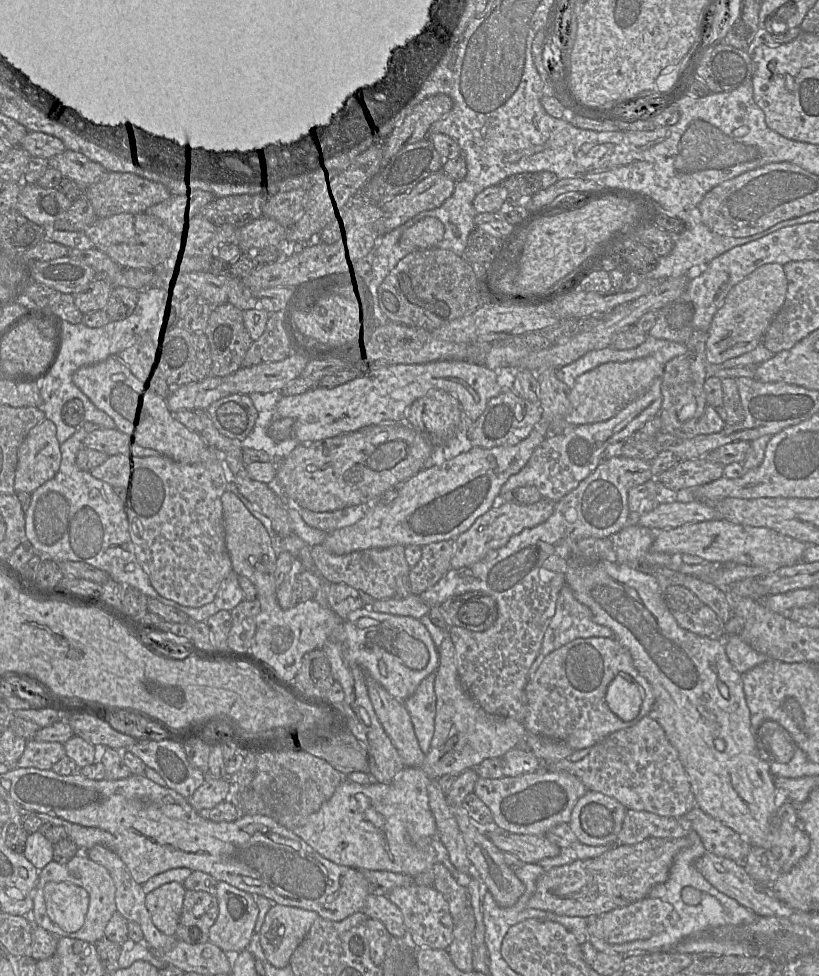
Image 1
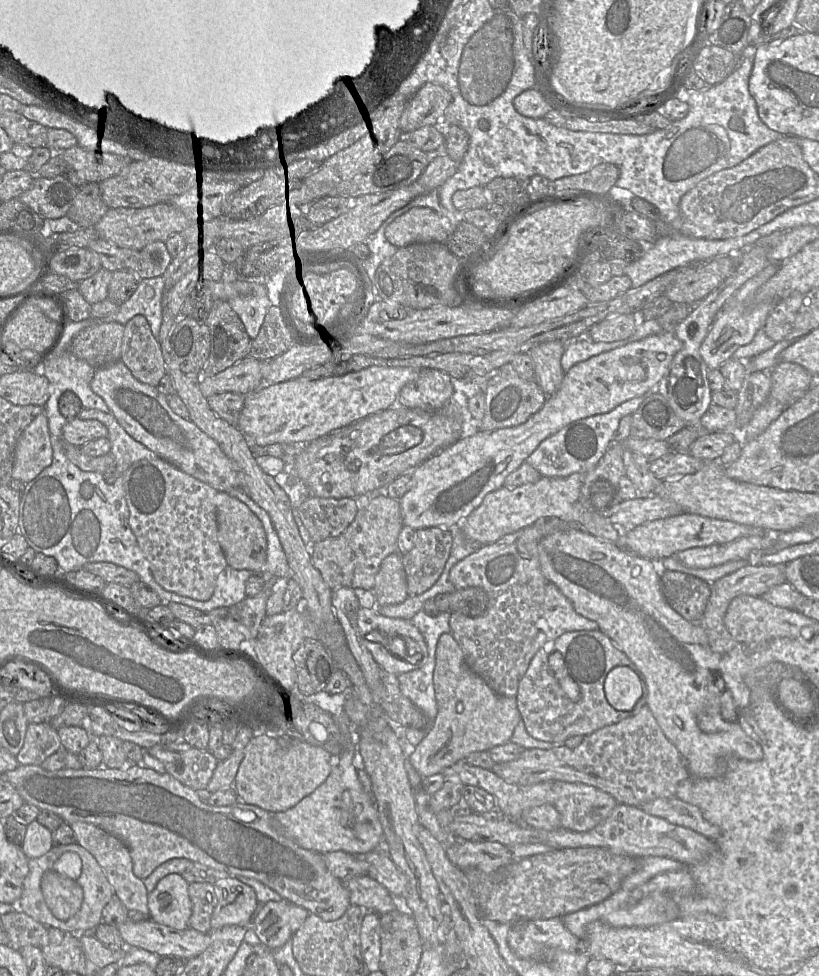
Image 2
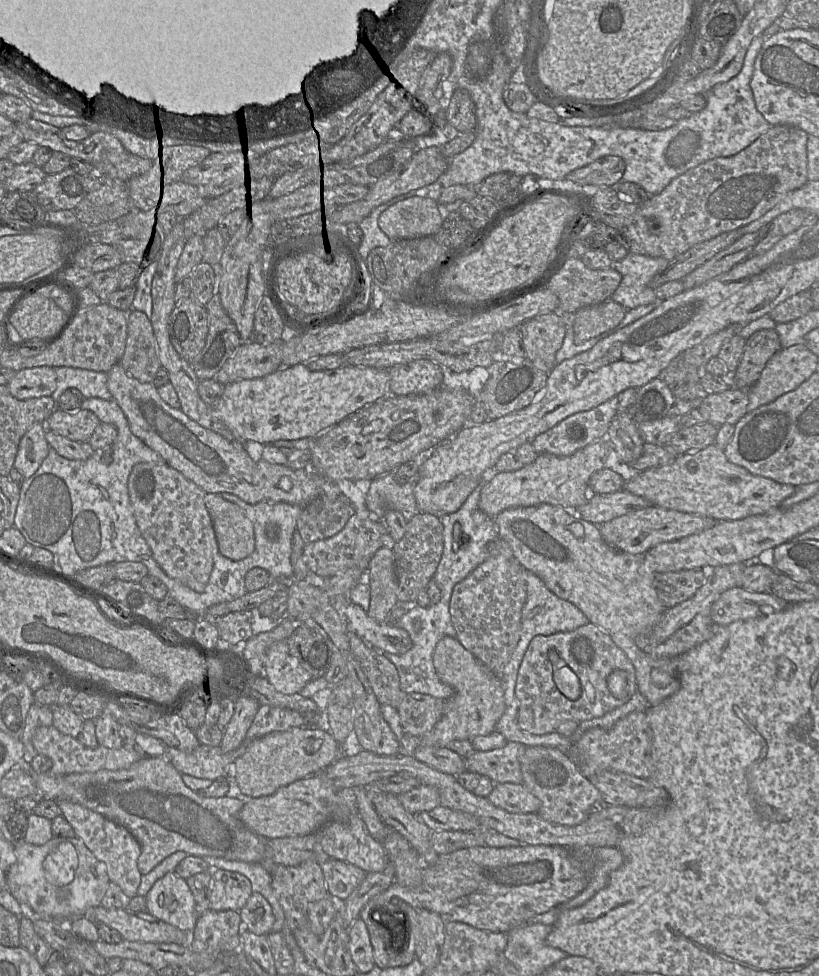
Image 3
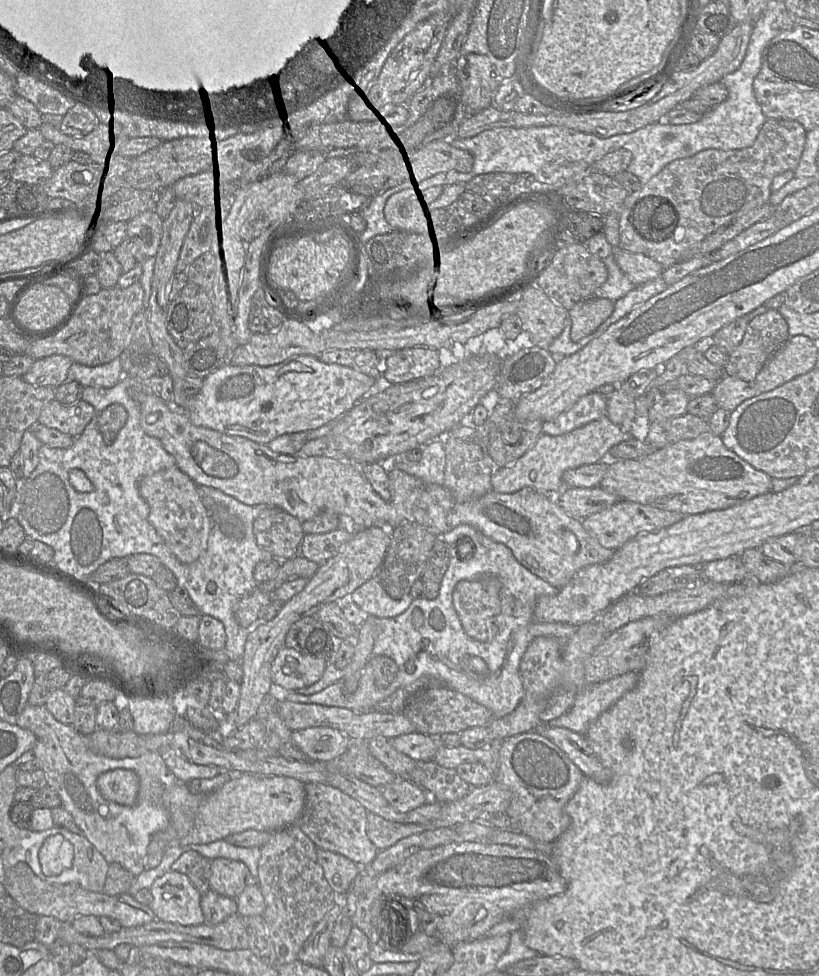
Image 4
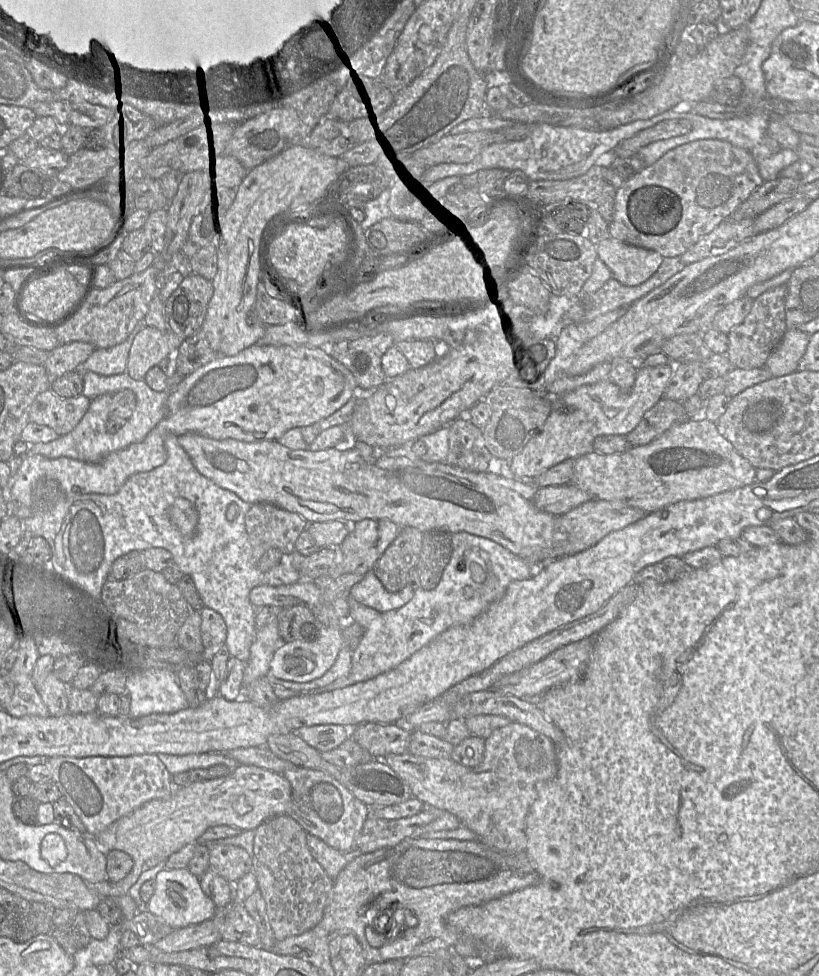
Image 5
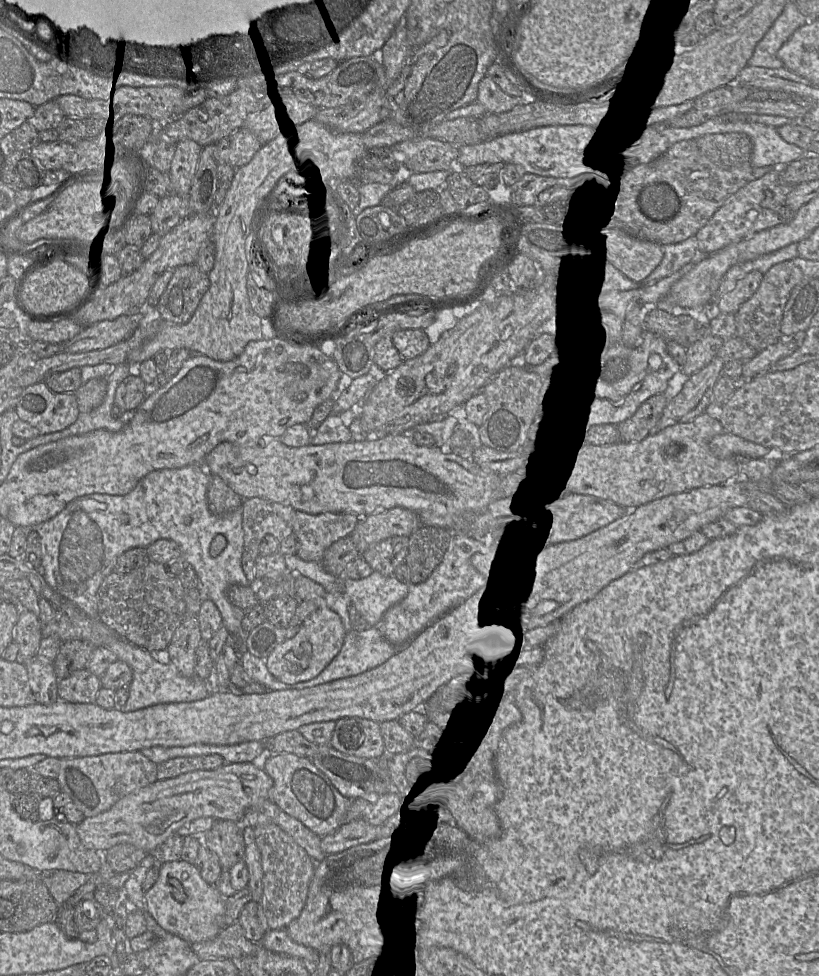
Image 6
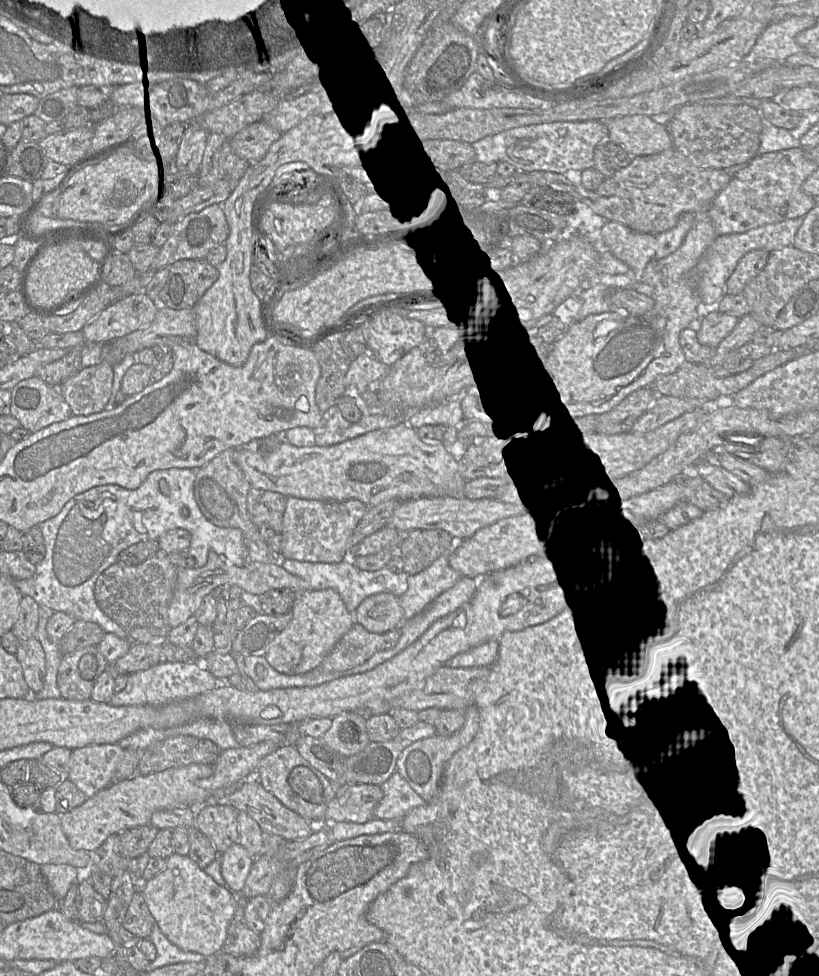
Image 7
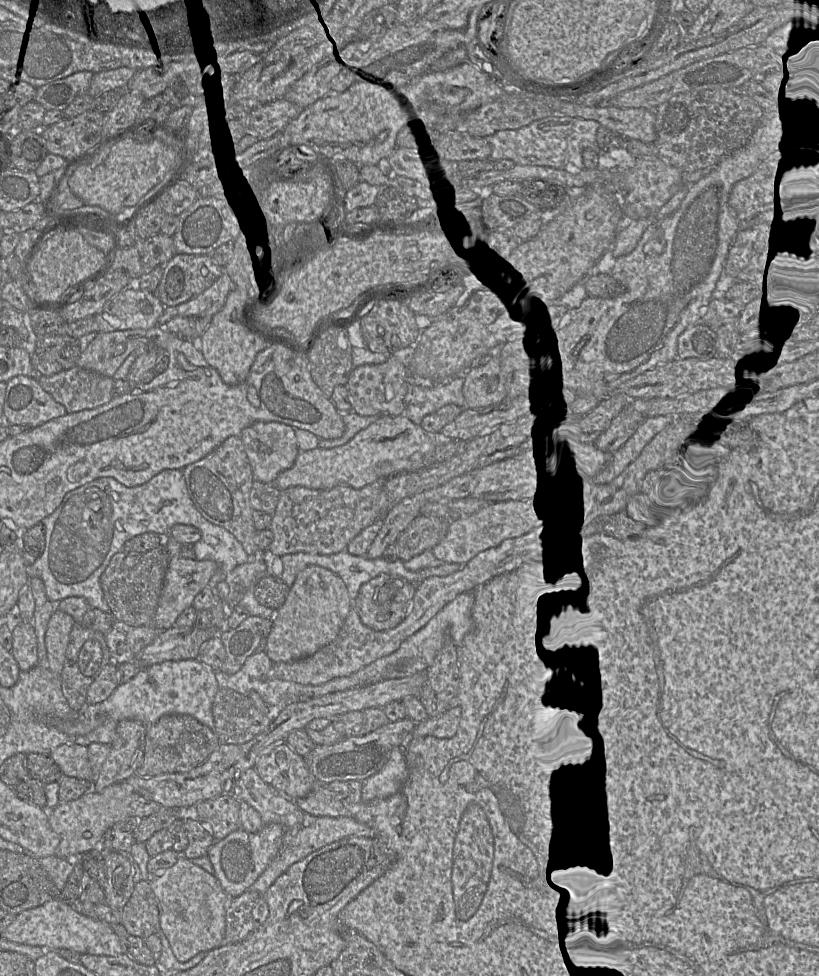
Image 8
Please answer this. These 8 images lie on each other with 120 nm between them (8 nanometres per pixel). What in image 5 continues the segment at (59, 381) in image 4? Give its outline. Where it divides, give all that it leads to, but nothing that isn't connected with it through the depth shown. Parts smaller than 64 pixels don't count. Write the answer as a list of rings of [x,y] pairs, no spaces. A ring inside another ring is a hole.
[[[81,341],[59,345],[49,352],[44,366],[50,377],[56,379],[65,373],[77,370],[95,349],[93,345]]]

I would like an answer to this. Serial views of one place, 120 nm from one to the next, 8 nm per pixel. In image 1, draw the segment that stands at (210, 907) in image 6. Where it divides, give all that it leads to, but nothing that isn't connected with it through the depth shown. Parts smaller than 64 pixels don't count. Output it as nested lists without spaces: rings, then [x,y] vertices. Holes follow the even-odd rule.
[[[169,882],[146,895],[146,908],[154,926],[167,936],[176,933],[185,893],[182,883]]]

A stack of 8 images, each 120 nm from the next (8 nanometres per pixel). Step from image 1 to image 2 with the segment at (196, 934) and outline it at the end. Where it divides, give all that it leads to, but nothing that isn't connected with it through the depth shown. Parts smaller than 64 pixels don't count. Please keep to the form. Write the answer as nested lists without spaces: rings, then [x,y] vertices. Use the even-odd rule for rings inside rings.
[[[207,882],[189,884],[189,897],[192,902],[189,928],[204,934],[209,933],[211,916],[217,904],[214,884]]]

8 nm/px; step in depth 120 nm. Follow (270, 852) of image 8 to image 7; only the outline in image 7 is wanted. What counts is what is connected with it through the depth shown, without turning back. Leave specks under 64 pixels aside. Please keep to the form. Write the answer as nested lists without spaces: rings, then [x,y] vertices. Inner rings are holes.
[[[240,843],[233,844],[218,857],[226,886],[233,893],[239,895],[250,874],[255,858]]]

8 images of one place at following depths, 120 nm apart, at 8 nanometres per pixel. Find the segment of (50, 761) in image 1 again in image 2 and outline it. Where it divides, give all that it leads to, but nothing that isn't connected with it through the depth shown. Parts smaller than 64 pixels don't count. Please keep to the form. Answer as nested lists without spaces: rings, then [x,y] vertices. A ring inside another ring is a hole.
[[[49,721],[29,723],[24,744],[16,756],[19,765],[41,766],[43,761],[56,753],[61,747],[61,741]]]

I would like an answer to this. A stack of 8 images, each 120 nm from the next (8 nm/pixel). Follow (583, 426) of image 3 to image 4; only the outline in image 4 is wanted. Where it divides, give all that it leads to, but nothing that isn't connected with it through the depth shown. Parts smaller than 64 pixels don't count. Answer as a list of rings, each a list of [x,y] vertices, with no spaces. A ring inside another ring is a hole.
[[[591,392],[582,396],[570,409],[542,424],[542,433],[557,436],[568,433],[607,414],[607,395]]]

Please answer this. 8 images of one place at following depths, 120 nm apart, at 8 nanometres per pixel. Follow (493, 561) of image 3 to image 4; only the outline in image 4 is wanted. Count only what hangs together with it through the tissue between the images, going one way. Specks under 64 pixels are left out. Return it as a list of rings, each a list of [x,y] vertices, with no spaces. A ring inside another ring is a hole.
[[[487,576],[479,580],[464,580],[456,584],[453,590],[453,605],[465,633],[480,642],[491,641],[499,631],[497,618],[501,613],[500,581]]]

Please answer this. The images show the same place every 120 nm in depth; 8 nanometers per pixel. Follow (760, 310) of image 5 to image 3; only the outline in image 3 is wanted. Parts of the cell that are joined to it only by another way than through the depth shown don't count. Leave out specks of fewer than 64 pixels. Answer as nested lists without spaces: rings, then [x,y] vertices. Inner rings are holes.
[[[775,329],[759,330],[745,343],[742,359],[731,376],[736,387],[749,389],[760,377],[769,359],[781,348]]]

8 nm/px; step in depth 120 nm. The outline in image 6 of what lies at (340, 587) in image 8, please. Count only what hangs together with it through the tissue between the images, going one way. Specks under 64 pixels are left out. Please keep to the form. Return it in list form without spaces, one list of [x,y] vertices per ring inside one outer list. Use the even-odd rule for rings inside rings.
[[[319,607],[306,618],[293,637],[272,650],[265,659],[267,668],[273,676],[286,684],[311,680],[336,657],[346,634],[340,616],[330,607]]]

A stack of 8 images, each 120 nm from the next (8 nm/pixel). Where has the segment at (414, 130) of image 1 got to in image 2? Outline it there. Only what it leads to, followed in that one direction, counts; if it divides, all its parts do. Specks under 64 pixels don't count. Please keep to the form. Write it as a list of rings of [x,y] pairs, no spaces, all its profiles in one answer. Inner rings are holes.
[[[434,83],[423,85],[406,103],[400,118],[402,135],[430,125],[440,125],[442,116],[452,102],[451,94]]]

